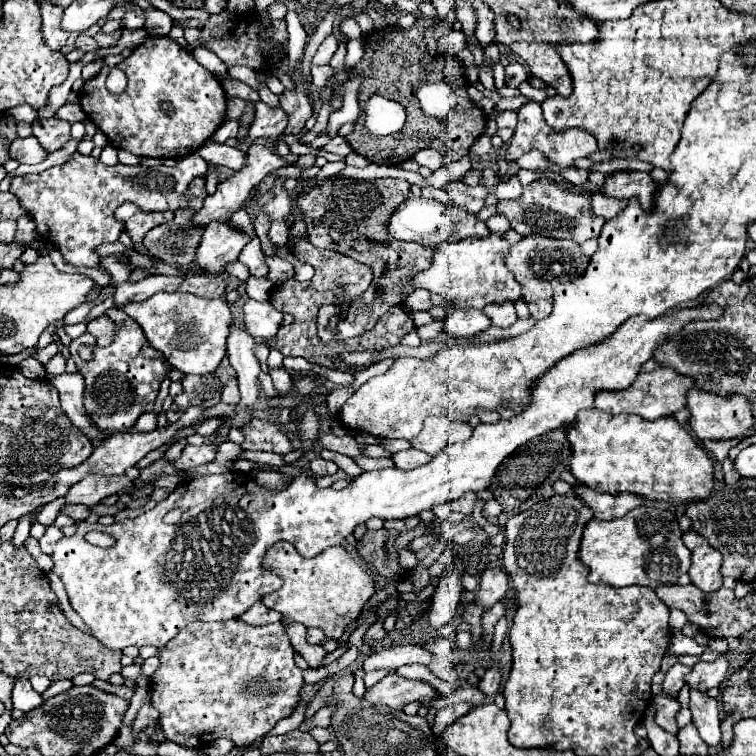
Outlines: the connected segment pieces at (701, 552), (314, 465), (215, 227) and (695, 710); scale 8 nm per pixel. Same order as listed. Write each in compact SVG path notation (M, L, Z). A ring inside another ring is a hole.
M694 530L684 532L684 544L692 552L692 566L688 570L692 584L704 592L714 592L722 588L722 554L714 552L714 548L706 544L706 538L698 536L698 532Z
M314 458L314 460L310 462L310 470L312 470L314 474L318 474L318 476L330 476L330 474L336 474L338 466L336 466L334 462L324 460L324 458Z
M212 222L206 226L194 264L208 274L224 274L226 264L238 260L238 254L250 238L230 228L226 222Z
M690 690L690 712L692 712L692 722L698 728L702 740L708 746L718 746L720 744L720 710L716 698L710 698L704 692Z

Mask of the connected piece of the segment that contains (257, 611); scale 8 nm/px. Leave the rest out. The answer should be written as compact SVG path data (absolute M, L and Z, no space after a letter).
M256 602L248 612L244 612L240 616L246 624L252 624L252 626L260 626L260 624L270 624L270 622L280 622L282 620L282 614L266 608L262 602Z

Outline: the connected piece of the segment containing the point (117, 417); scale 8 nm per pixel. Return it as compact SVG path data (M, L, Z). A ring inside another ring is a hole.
M128 320L126 324L118 324L118 334L116 334L114 342L106 348L96 346L96 342L92 342L92 336L88 332L70 342L70 354L72 354L78 370L86 378L84 408L86 408L92 424L100 432L130 430L136 424L140 414L152 410L160 382L164 380L164 376L168 372L168 364L162 360L144 358L140 354L140 348L146 342L148 340L146 340L142 328L134 320ZM80 346L92 348L92 360L86 362L78 356Z

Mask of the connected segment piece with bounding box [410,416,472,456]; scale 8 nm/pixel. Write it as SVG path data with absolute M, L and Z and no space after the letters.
M430 416L424 420L422 432L410 440L410 446L422 450L430 456L436 456L444 446L460 440L468 440L472 434L470 424L450 420L446 416Z

